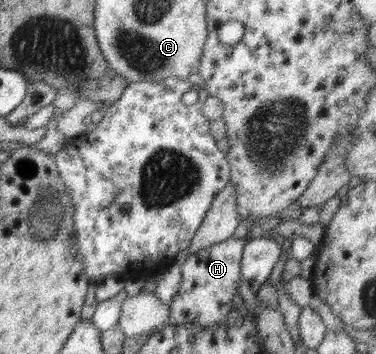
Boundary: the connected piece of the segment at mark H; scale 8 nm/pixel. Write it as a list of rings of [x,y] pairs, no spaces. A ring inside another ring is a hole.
[[[230,237],[227,241],[208,245],[194,255],[190,255],[181,266],[182,282],[174,294],[170,307],[169,322],[176,325],[196,325],[200,329],[210,329],[224,323],[234,309],[234,297],[242,285],[240,263],[243,257],[245,239]]]

